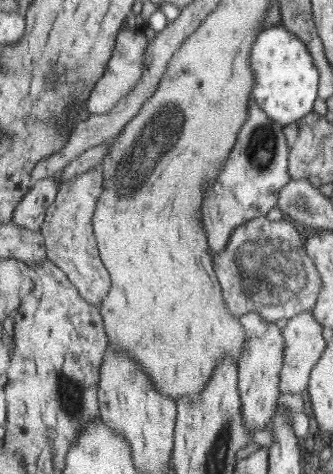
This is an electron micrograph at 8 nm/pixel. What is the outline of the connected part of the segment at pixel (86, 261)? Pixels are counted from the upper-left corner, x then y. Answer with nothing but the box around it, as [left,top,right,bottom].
[42,165,110,306]

